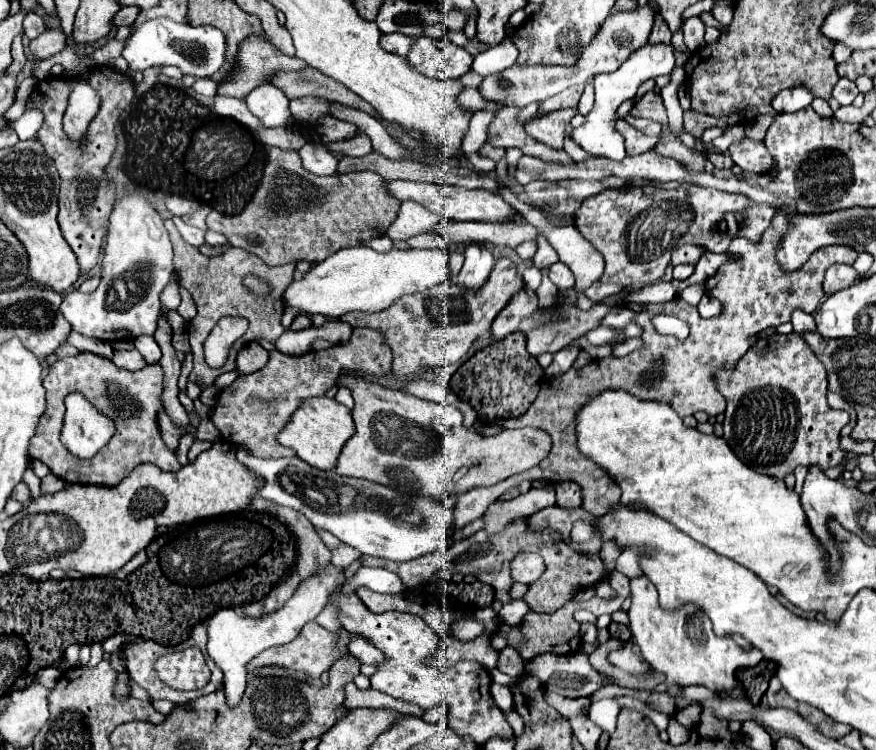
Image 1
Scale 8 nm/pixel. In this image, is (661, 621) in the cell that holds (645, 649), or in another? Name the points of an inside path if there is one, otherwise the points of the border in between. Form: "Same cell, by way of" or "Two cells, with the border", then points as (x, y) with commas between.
Same cell, by way of (653, 644)

